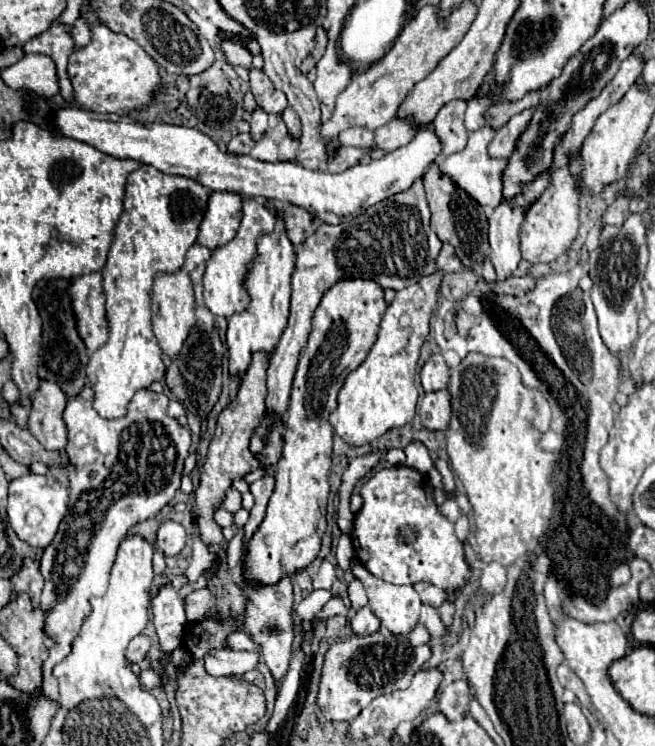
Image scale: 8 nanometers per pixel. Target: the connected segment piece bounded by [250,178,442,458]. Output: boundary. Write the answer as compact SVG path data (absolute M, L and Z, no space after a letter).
M418 178L408 190L386 198L370 206L364 214L342 222L342 224L322 224L302 248L296 248L296 270L292 274L292 306L288 326L270 356L268 366L268 396L266 396L266 414L256 426L250 438L250 452L262 458L262 450L268 444L268 432L276 418L284 420L292 390L292 380L296 372L296 362L300 350L306 346L310 334L310 320L316 306L320 304L322 294L340 278L370 278L380 282L382 288L402 290L424 276L436 272L436 258L442 250L442 242L436 232L430 230L428 222L430 210L424 192L422 178Z

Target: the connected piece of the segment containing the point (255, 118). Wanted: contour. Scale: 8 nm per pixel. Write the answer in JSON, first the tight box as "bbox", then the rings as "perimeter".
{"bbox":[250,108,268,140],"perimeter":[[[256,108],[256,110],[252,112],[250,126],[252,126],[252,130],[250,130],[252,138],[254,138],[254,140],[258,140],[258,138],[260,138],[260,136],[262,136],[262,134],[268,130],[268,114],[266,114],[264,110]]]}

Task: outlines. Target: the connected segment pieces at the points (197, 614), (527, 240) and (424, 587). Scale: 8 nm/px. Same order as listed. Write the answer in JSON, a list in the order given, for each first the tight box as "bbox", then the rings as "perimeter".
[{"bbox":[186,588,216,622],"perimeter":[[[208,588],[194,590],[186,596],[186,618],[192,622],[200,622],[200,618],[208,618],[208,614],[216,614],[216,598]]]},{"bbox":[520,166,580,264],"perimeter":[[[568,166],[556,170],[546,192],[528,208],[524,216],[520,228],[520,250],[524,260],[528,260],[530,264],[554,262],[570,248],[578,234],[578,198],[580,190],[576,186],[576,180],[568,172]]]},{"bbox":[414,582,450,608],"perimeter":[[[418,582],[414,588],[416,588],[416,592],[420,594],[420,600],[422,600],[424,604],[428,604],[428,606],[440,608],[444,602],[448,602],[448,600],[450,600],[446,590],[436,588],[436,586],[428,584],[428,582]]]}]

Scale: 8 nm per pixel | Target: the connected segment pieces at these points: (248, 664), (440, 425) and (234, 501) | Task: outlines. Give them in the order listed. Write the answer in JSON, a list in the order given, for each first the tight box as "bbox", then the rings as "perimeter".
[{"bbox":[204,648,258,676],"perimeter":[[[230,648],[210,650],[204,656],[204,666],[210,676],[240,676],[248,670],[254,670],[258,658],[258,652],[236,652]]]},{"bbox":[420,388,450,430],"perimeter":[[[448,388],[428,392],[420,408],[422,426],[428,430],[446,430],[450,422],[450,392]]]},{"bbox":[220,488,240,512],"perimeter":[[[230,488],[230,490],[226,492],[226,496],[222,498],[220,508],[228,510],[228,512],[236,512],[236,510],[240,510],[240,492],[234,490],[234,488]]]}]

